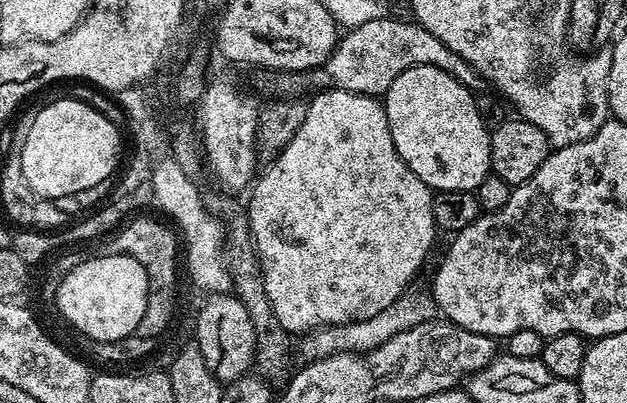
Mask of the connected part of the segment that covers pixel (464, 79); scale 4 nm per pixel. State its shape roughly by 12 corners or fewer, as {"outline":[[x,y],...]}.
{"outline":[[371,19],[325,63],[335,86],[377,97],[430,65],[471,91],[486,81],[425,27]]}

